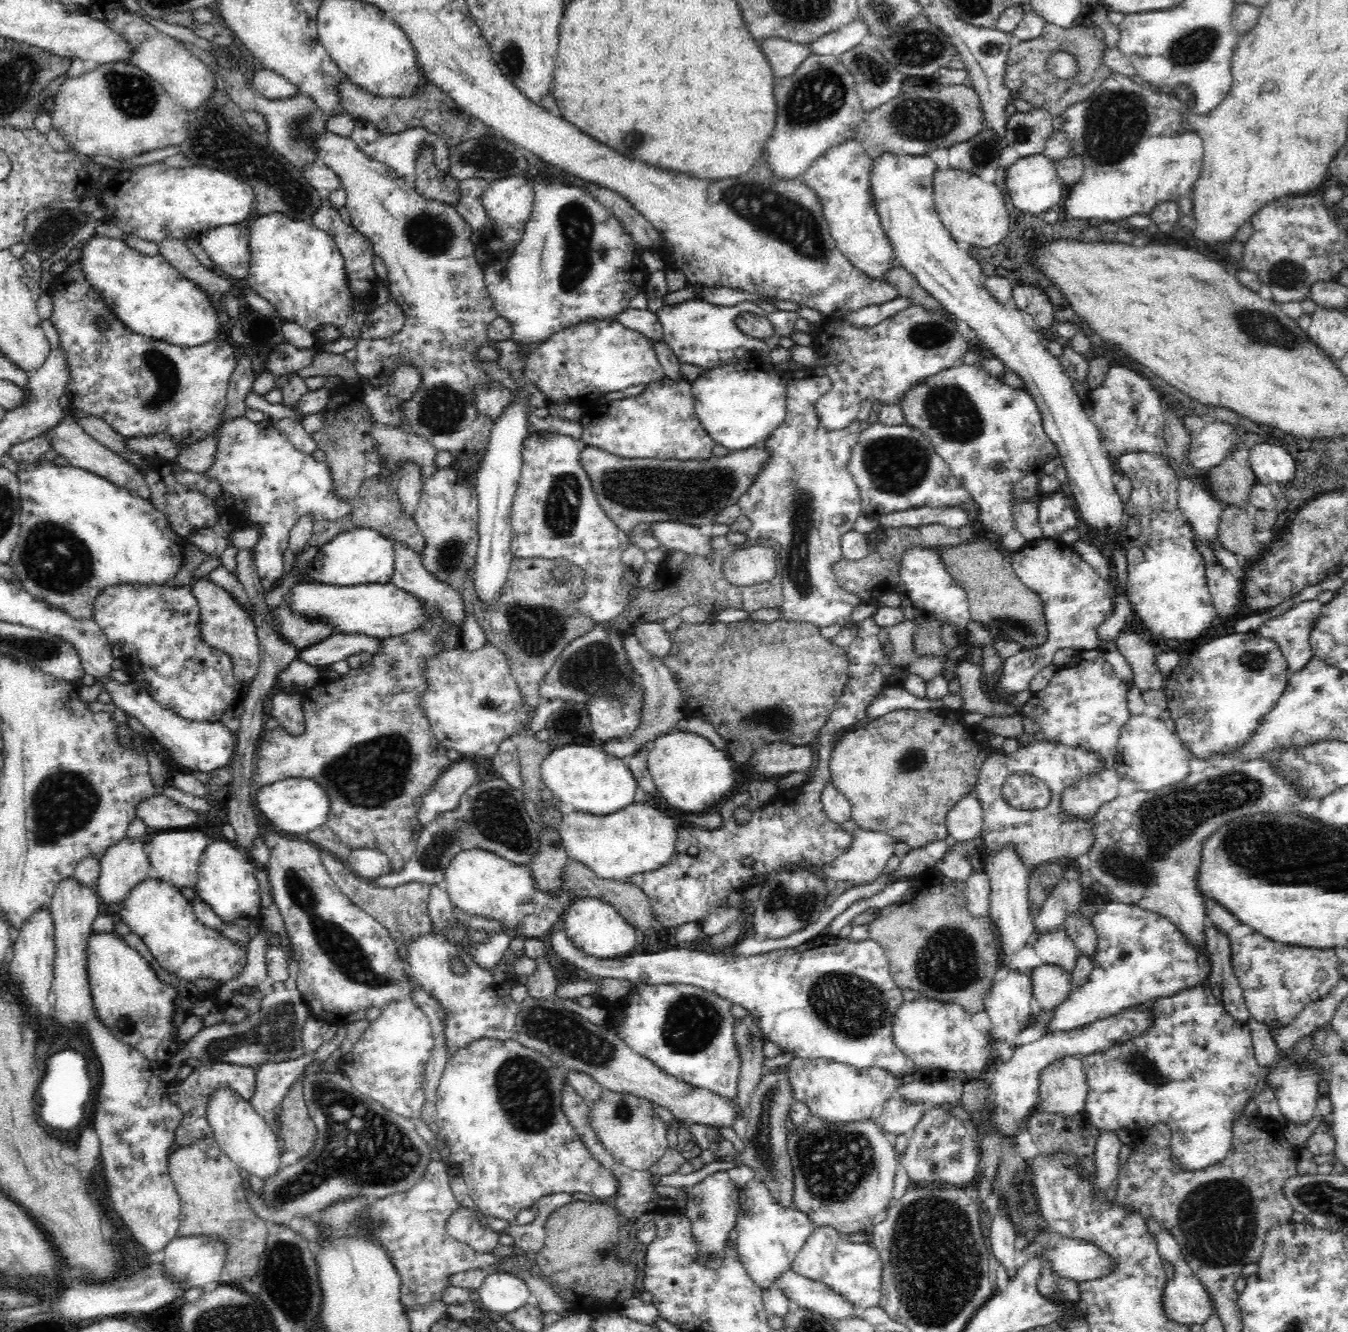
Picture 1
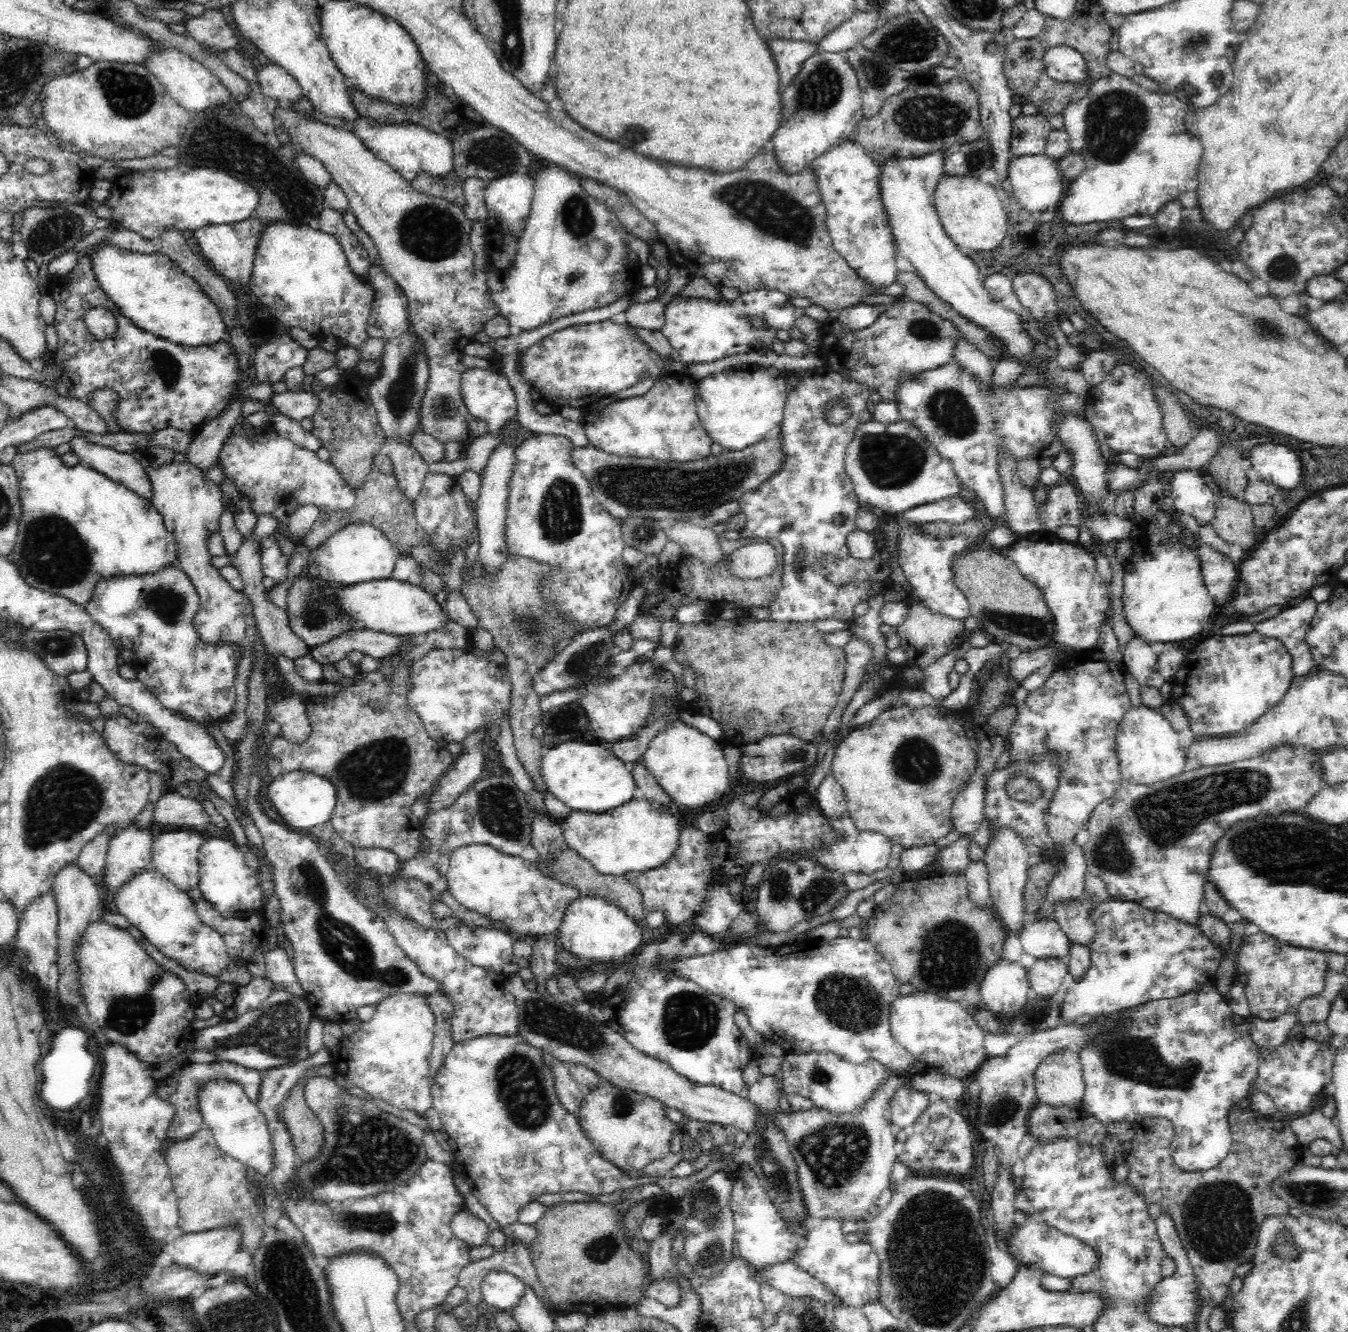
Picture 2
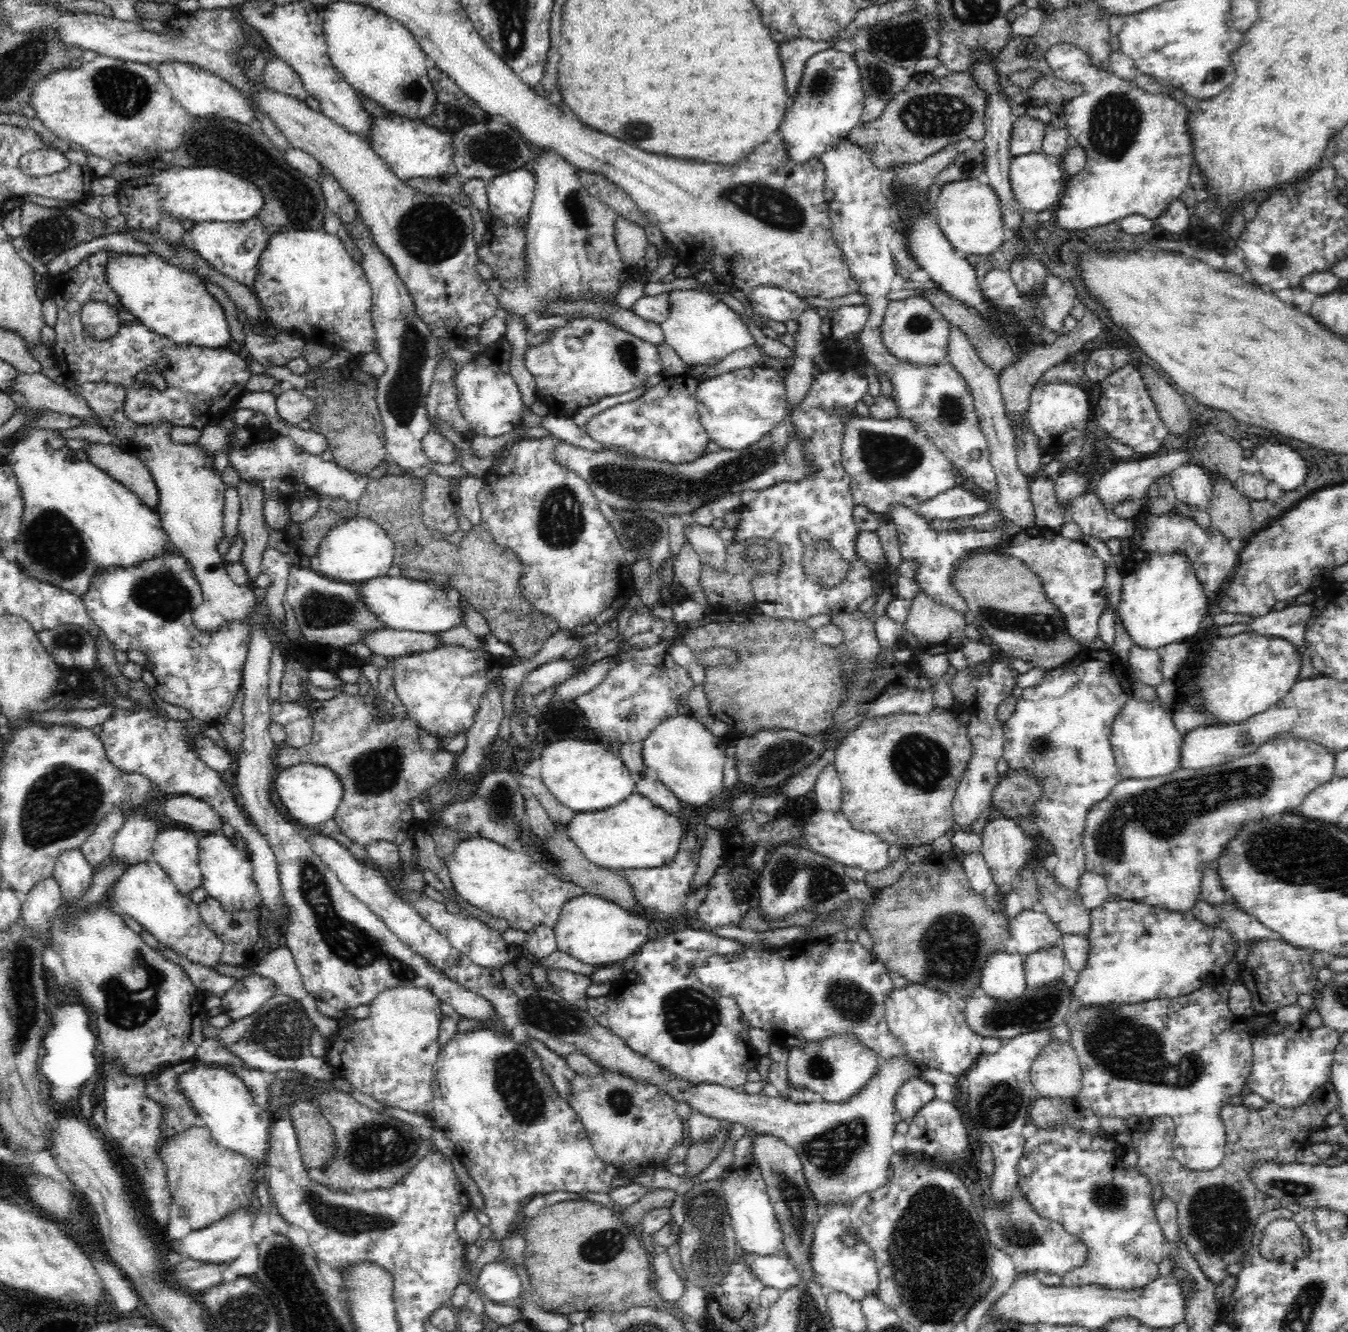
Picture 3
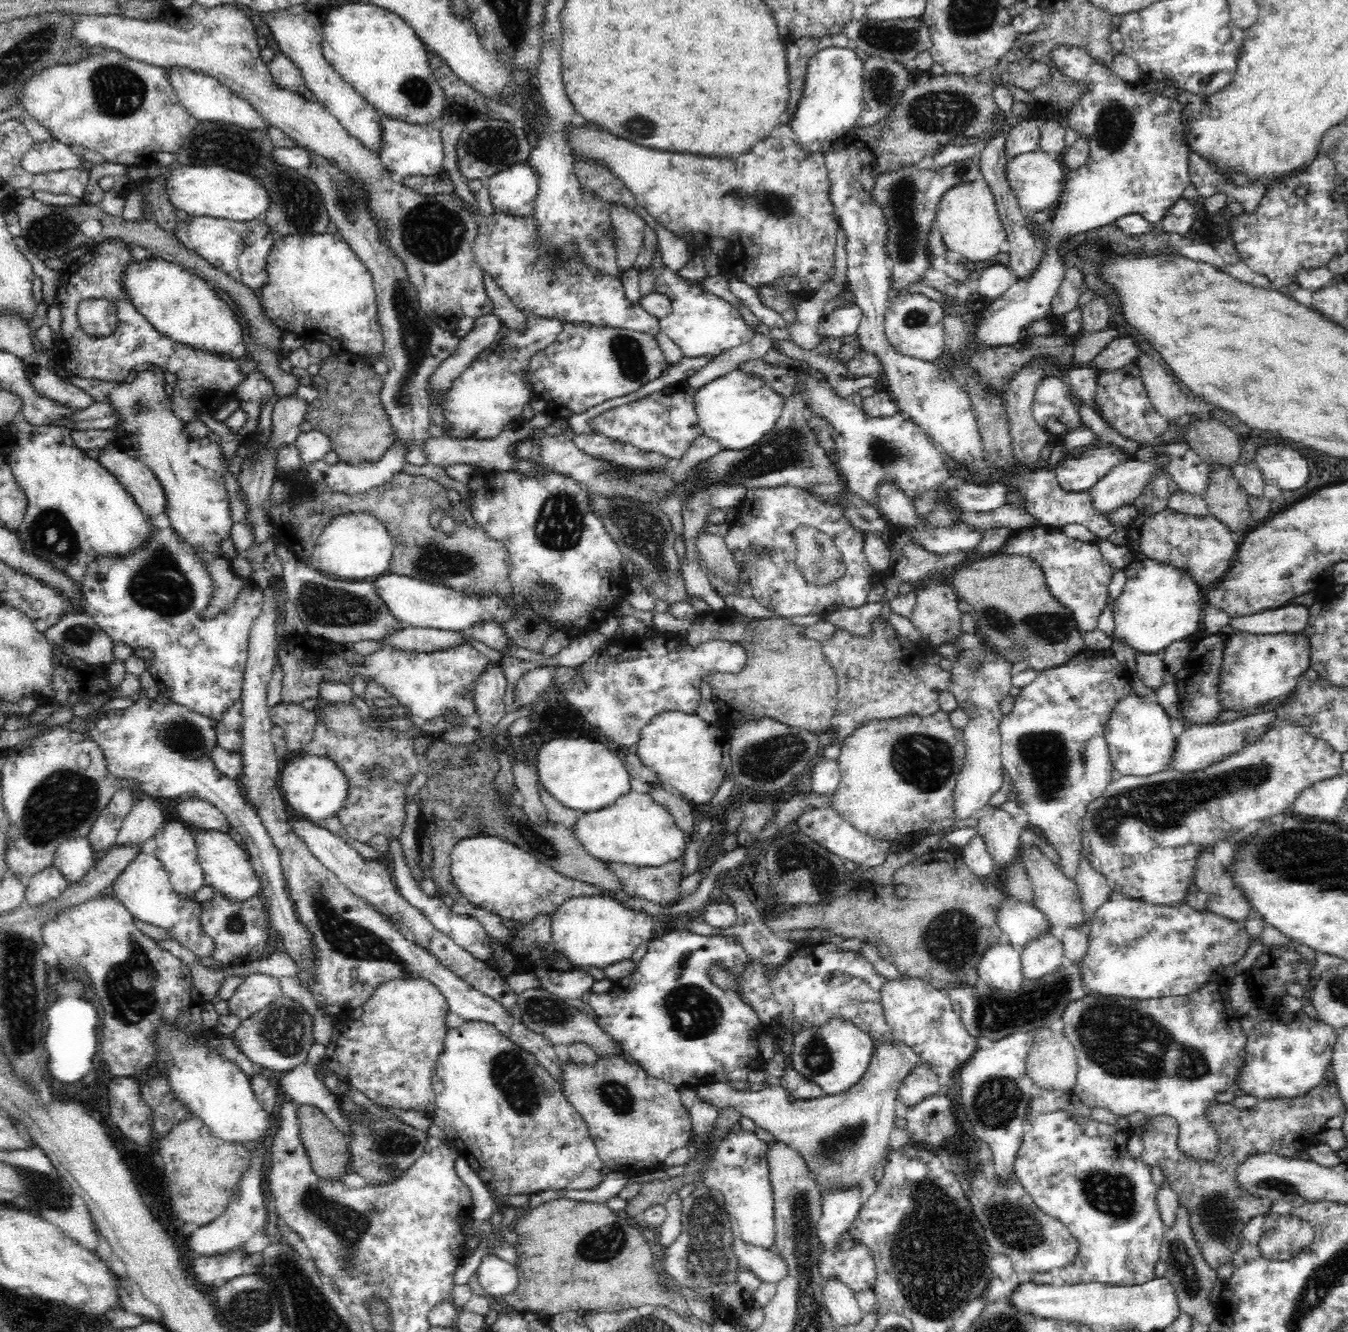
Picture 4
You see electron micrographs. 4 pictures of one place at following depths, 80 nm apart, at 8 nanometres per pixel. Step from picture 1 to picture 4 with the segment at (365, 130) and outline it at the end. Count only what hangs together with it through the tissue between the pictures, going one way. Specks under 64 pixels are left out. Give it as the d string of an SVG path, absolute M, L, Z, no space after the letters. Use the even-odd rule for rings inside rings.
M381 114L383 148L379 157L386 170L396 182L405 182L409 177L434 177L442 172L444 164L444 142L439 125L413 125L400 119Z

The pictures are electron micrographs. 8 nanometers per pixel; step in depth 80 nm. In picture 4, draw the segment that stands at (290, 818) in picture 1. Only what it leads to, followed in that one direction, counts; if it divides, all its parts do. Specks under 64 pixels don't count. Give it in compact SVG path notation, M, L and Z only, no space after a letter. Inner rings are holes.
M304 755L290 759L283 765L280 776L280 791L284 793L285 805L289 810L316 823L337 816L348 798L348 779L344 771L328 756Z

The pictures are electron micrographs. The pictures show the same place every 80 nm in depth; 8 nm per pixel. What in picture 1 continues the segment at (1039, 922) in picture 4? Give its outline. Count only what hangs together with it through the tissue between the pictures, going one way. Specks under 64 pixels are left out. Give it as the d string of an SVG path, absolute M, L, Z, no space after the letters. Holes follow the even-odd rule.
M1058 928L1044 936L1032 934L1029 943L1044 962L1056 962L1058 966L1064 966L1068 974L1072 974L1073 963L1079 952L1066 929Z

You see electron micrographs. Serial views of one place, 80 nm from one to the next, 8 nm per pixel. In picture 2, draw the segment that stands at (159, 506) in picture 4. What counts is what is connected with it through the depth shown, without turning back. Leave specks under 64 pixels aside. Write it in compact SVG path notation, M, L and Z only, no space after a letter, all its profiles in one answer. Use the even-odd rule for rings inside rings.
M74 435L68 441L68 446L69 452L78 456L79 463L100 471L106 478L128 487L128 490L146 500L151 500L151 482L138 456L120 453L100 443L88 441L82 435Z

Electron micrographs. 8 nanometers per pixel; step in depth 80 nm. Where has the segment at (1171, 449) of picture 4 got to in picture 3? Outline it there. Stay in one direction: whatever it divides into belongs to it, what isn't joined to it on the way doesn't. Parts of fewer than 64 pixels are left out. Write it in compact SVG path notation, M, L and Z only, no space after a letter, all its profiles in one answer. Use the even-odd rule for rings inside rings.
M1189 461L1174 468L1170 475L1176 499L1202 505L1203 510L1210 512L1213 477L1204 466Z

